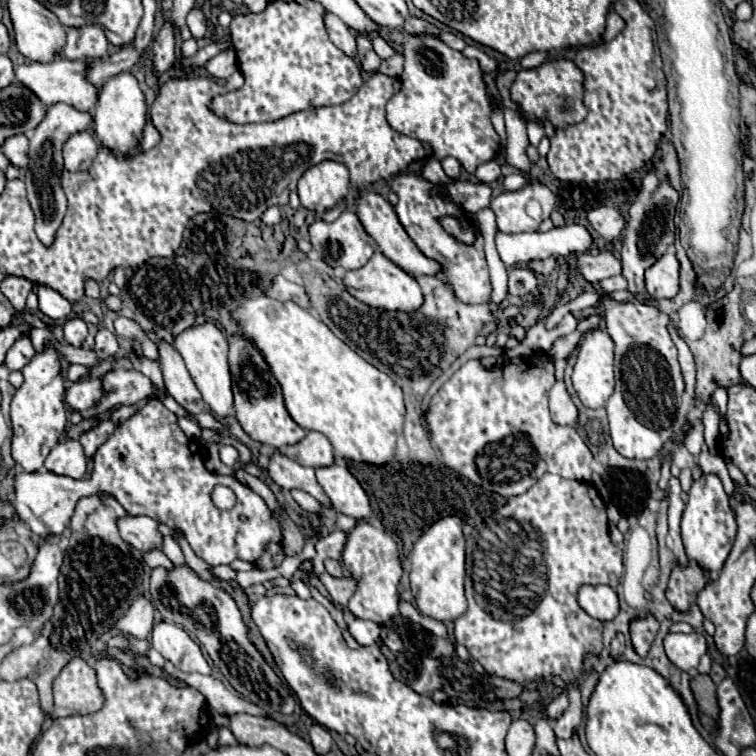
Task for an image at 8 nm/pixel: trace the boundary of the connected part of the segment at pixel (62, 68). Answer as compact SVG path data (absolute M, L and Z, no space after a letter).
M56 57L52 63L30 63L30 65L16 67L16 81L20 85L28 87L30 91L34 91L46 107L62 101L62 103L74 105L78 111L90 111L90 109L96 107L100 87L88 83L86 73L88 73L86 61L82 61L82 59L70 61L70 59L64 59L64 57Z

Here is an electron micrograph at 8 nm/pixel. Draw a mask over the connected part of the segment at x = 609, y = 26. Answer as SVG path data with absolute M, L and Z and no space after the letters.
M610 11L608 13L608 21L606 21L606 33L604 33L604 37L602 37L602 41L610 41L610 39L614 39L622 29L624 29L624 19L616 13L616 11Z

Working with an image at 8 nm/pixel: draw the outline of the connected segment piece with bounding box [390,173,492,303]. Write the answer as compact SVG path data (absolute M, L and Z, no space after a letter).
M402 173L402 175L394 177L390 187L398 195L398 205L396 205L398 221L402 223L402 227L410 235L410 239L416 243L416 247L426 257L430 257L442 265L440 277L448 279L456 297L462 299L464 303L488 303L492 287L490 287L490 273L488 273L488 265L486 265L484 249L482 249L484 241L478 237L478 241L474 245L462 245L450 233L446 233L440 225L442 215L460 215L460 207L454 205L452 201L432 195L434 185L430 181L420 179L414 173Z

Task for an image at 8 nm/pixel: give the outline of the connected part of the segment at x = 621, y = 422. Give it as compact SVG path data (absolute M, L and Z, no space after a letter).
M604 299L606 333L614 341L614 375L616 389L606 403L610 437L614 447L624 457L650 459L674 435L674 419L680 391L684 393L684 379L678 365L678 349L672 343L666 325L668 315L654 305L640 301L618 303Z

